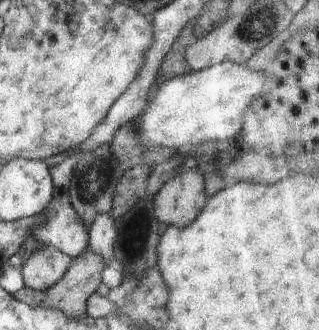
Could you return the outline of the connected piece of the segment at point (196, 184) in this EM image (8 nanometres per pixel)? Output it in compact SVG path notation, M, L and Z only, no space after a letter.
M190 165L153 196L153 212L161 224L182 229L200 215L207 198L201 170Z

